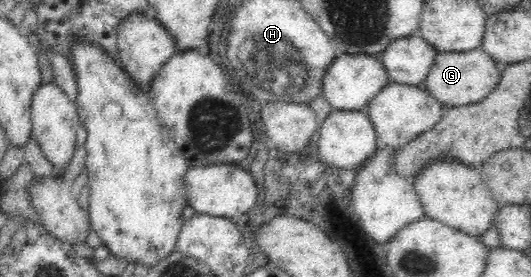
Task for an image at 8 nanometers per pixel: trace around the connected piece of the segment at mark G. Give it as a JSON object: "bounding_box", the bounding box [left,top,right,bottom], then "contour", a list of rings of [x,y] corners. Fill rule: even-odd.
{"bounding_box":[420,47,502,107],"contour":[[[480,47],[467,52],[436,52],[420,87],[446,107],[467,106],[485,98],[499,82],[502,65]]]}

